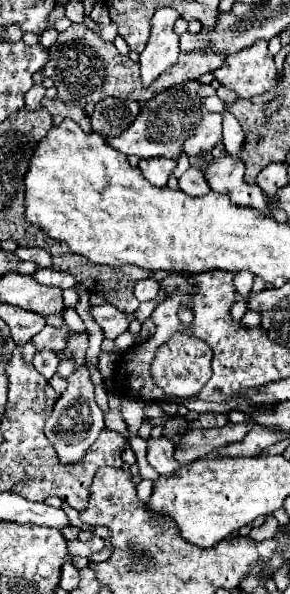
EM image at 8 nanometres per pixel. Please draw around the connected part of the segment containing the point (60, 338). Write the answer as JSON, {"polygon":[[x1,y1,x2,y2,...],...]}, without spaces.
{"polygon":[[46,325,38,335,34,335,30,341,36,345,36,351,42,349,50,349,50,351,60,351,62,345,66,345,66,335,70,333,68,327,62,329,54,329,50,325]]}

